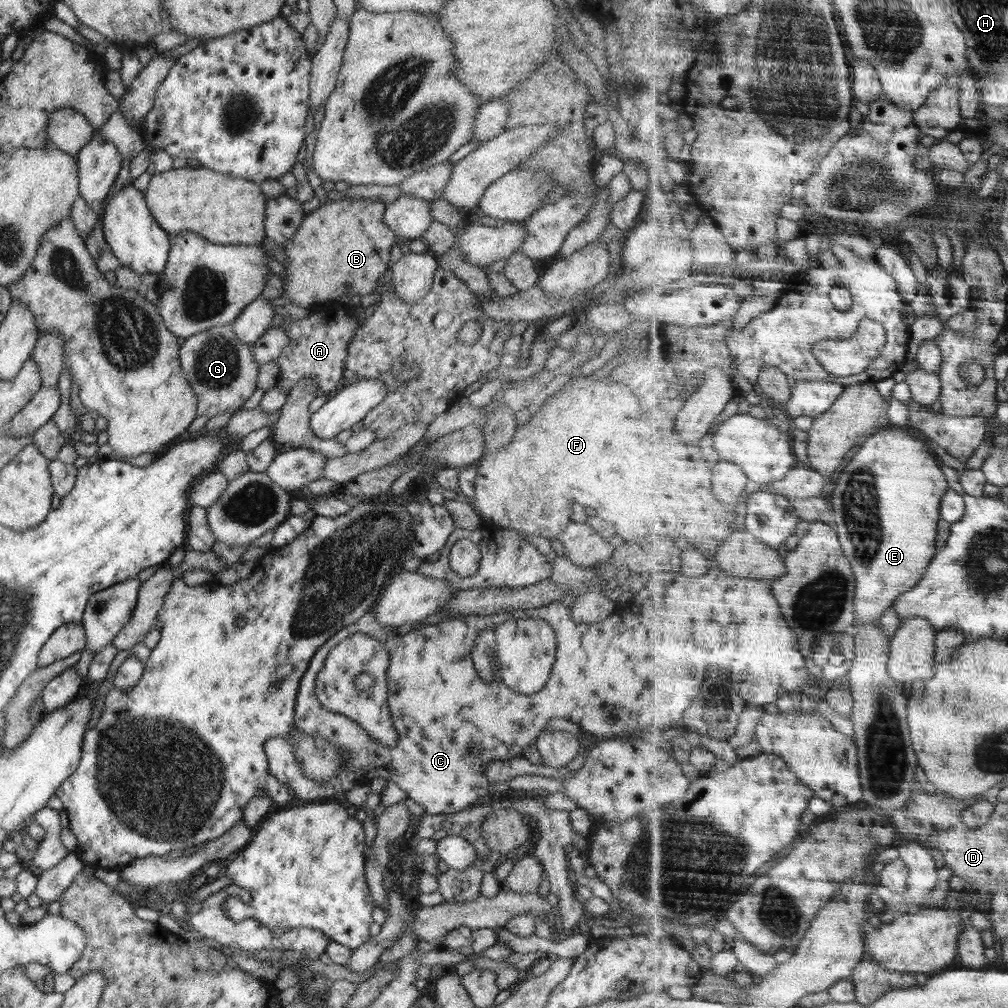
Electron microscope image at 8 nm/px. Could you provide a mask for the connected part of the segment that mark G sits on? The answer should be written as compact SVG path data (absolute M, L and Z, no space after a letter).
M230 325L214 326L210 330L185 338L178 354L178 362L198 399L198 417L207 415L210 419L225 410L242 408L256 390L260 367L252 356L252 346L244 345L244 342L234 336Z

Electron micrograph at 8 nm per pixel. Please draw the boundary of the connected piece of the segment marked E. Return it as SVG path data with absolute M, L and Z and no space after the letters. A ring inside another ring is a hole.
M890 427L864 440L863 444L847 460L848 468L840 476L834 492L833 510L836 512L836 528L844 538L844 550L852 558L857 584L855 600L856 628L868 623L878 623L886 610L904 593L912 591L926 576L929 566L939 552L938 533L940 516L943 515L944 497L947 496L948 480L940 462L934 458L930 446L912 436L904 428Z

